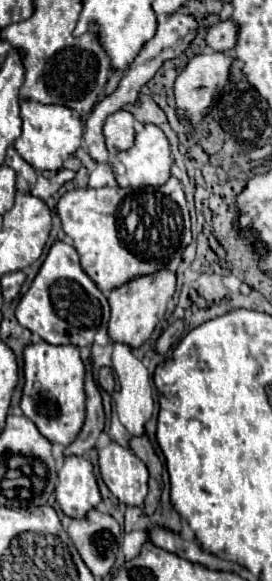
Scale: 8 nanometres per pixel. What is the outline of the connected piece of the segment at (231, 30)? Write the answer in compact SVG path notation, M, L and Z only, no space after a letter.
M230 20L218 22L216 26L210 28L208 36L206 36L206 44L214 50L214 52L228 52L236 46L236 28Z

